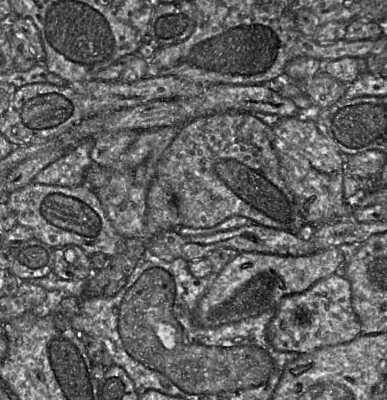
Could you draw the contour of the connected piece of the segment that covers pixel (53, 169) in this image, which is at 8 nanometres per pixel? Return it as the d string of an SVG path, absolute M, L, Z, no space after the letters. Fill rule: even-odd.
M87 139L68 150L65 155L40 171L33 183L76 187L84 184L85 173L93 164L90 152L94 139Z

